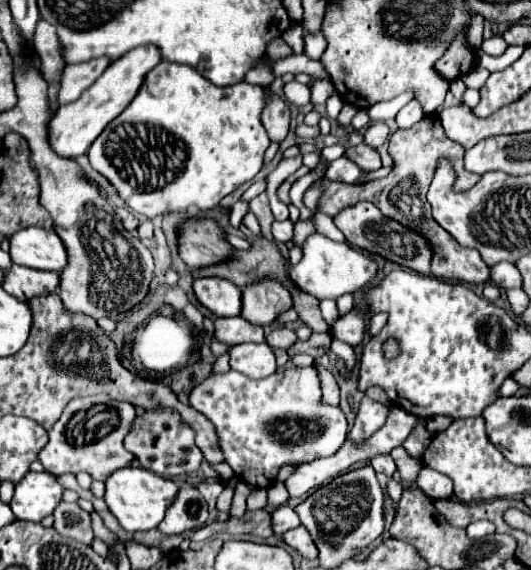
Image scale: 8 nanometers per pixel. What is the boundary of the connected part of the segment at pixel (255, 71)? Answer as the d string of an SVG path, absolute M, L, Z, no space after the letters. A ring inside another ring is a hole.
M252 68L244 76L244 80L246 82L252 82L252 84L258 84L258 86L264 86L264 84L270 84L272 82L272 74L266 68Z

